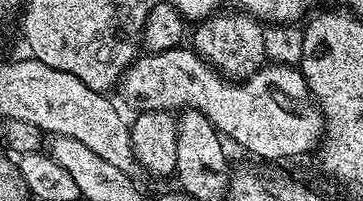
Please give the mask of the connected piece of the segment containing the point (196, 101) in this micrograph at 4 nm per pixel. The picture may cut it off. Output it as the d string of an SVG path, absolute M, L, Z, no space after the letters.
M181 46L179 48L171 48L165 52L148 52L147 54L137 55L136 60L124 72L123 76L118 81L118 92L121 92L126 99L132 104L141 104L141 109L153 112L154 110L183 110L185 108L194 108L206 114L206 118L210 118L210 122L216 127L217 132L223 134L229 141L233 140L236 144L241 144L248 152L253 152L256 156L261 156L264 160L284 160L287 156L300 156L303 152L308 152L317 147L322 139L324 131L324 118L320 114L320 109L317 108L315 100L312 99L312 93L308 91L308 83L303 74L300 73L299 67L290 64L273 64L265 63L263 68L259 68L252 76L248 76L245 80L233 82L220 75L215 68L210 67L206 61L196 52L192 51L191 47Z

